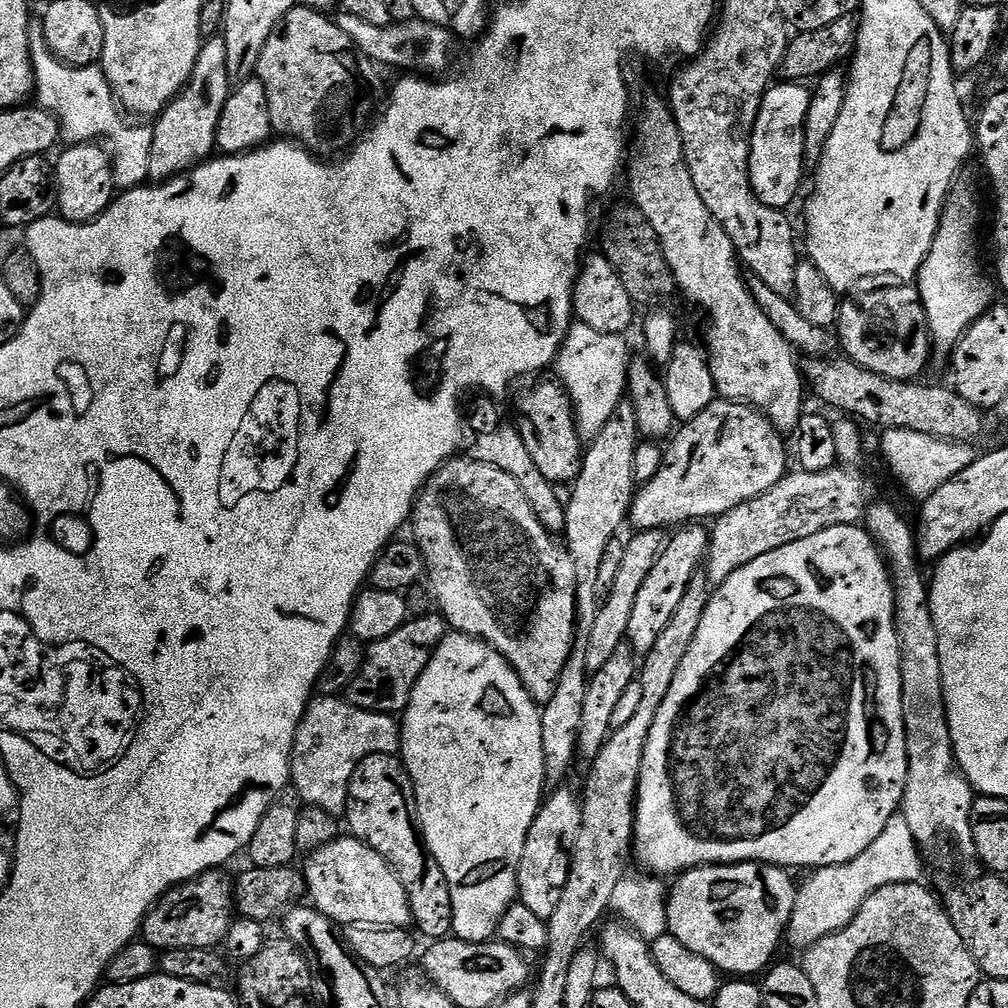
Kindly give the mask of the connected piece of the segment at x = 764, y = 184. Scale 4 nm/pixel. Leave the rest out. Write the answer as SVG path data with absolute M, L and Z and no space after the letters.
M800 82L773 83L768 93L764 95L764 101L758 110L758 118L752 127L748 173L750 174L752 193L758 198L758 202L762 202L766 206L788 210L788 207L795 202L796 195L800 192L800 183L803 182L804 171L806 171L804 162L804 127L806 126L806 116L810 114L811 101L811 91Z

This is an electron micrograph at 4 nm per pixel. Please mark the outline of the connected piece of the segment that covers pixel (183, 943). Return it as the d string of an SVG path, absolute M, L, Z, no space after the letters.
M213 870L211 872L204 872L199 878L195 880L187 880L184 884L179 884L177 888L172 888L161 898L159 902L153 904L152 909L148 912L148 917L144 920L142 929L143 943L149 944L152 948L163 950L165 948L214 948L219 949L225 943L227 932L230 930L234 921L234 880L230 875L227 876L224 870Z

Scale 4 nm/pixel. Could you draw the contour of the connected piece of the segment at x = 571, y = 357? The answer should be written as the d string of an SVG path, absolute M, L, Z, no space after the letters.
M576 322L560 348L554 372L572 399L581 441L591 442L625 399L630 363L628 338L624 334L602 334L591 326Z

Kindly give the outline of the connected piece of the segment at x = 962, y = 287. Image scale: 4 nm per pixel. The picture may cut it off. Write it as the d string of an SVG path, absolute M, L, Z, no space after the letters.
M953 187L944 202L936 237L918 277L920 301L926 310L928 333L932 336L932 351L937 361L947 361L964 332L994 304L993 281L980 265L980 240L976 237L979 232L980 204L975 190Z

